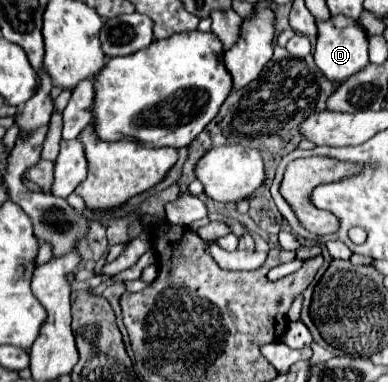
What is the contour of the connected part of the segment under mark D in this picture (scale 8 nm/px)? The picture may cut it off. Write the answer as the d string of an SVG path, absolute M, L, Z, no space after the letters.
M333 16L325 22L317 22L319 28L319 36L317 36L317 44L315 44L315 64L317 68L325 74L327 80L331 82L345 82L349 76L357 74L359 70L363 70L369 64L369 56L367 56L367 34L361 28L361 24L353 18L347 16Z

